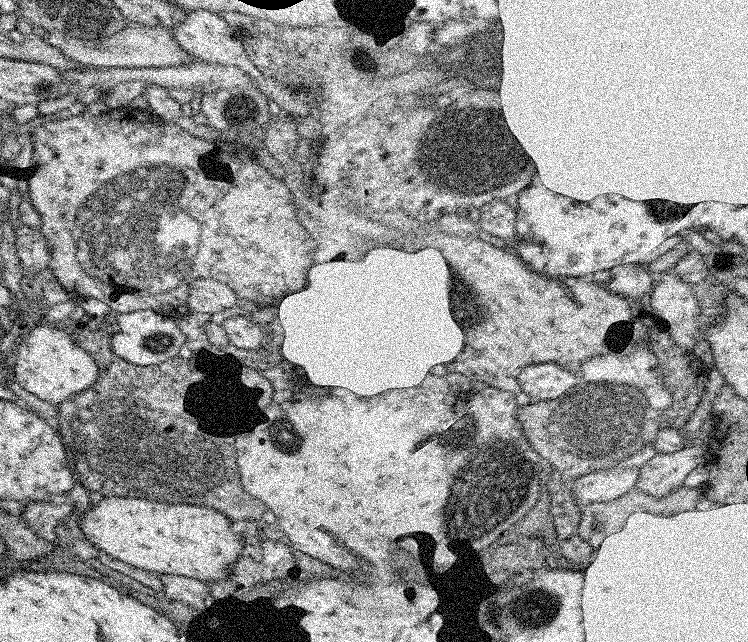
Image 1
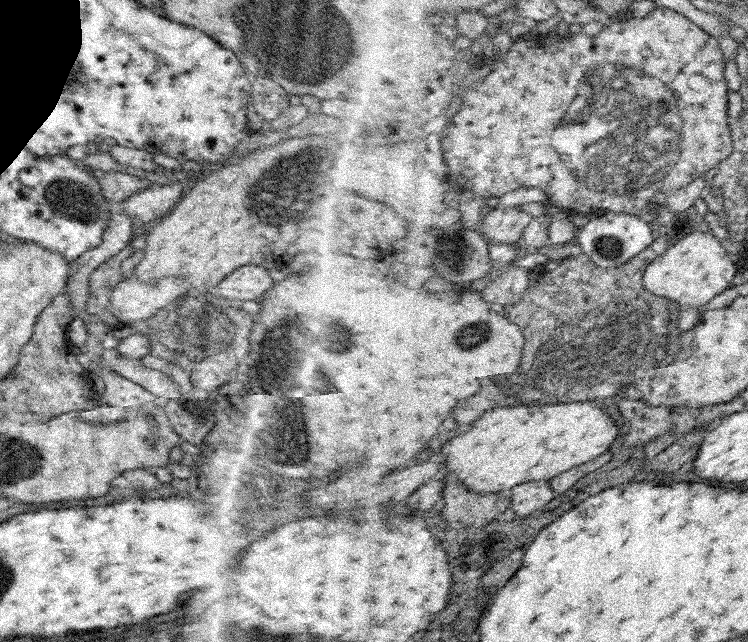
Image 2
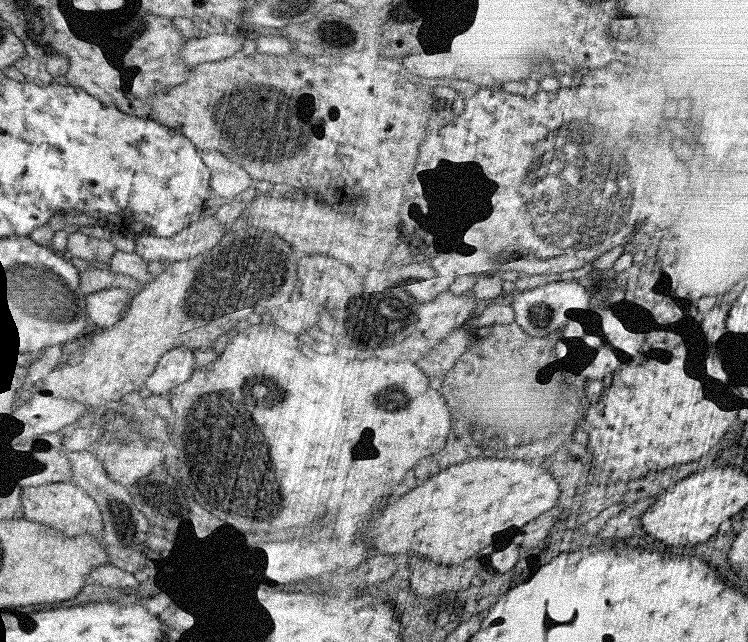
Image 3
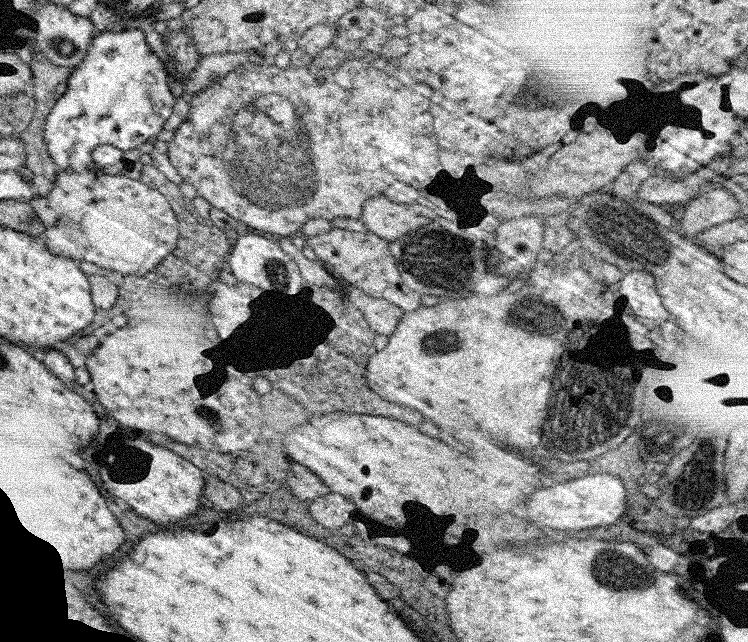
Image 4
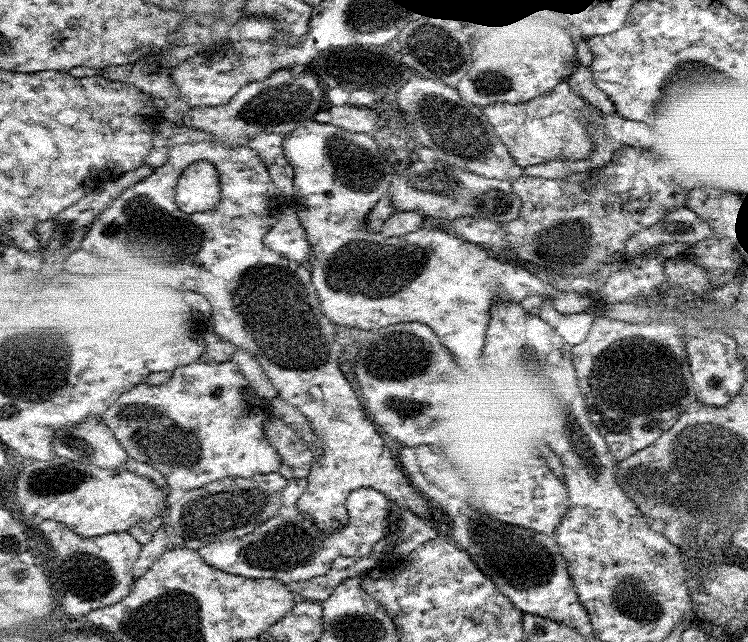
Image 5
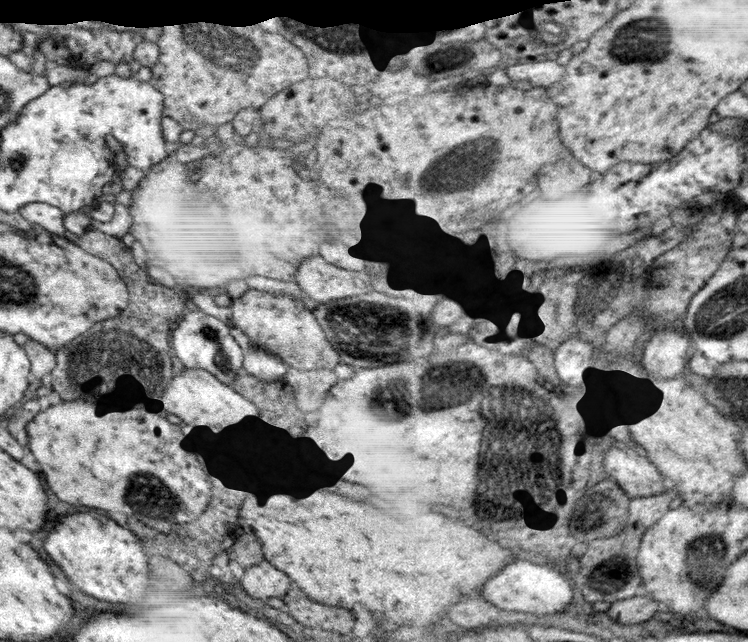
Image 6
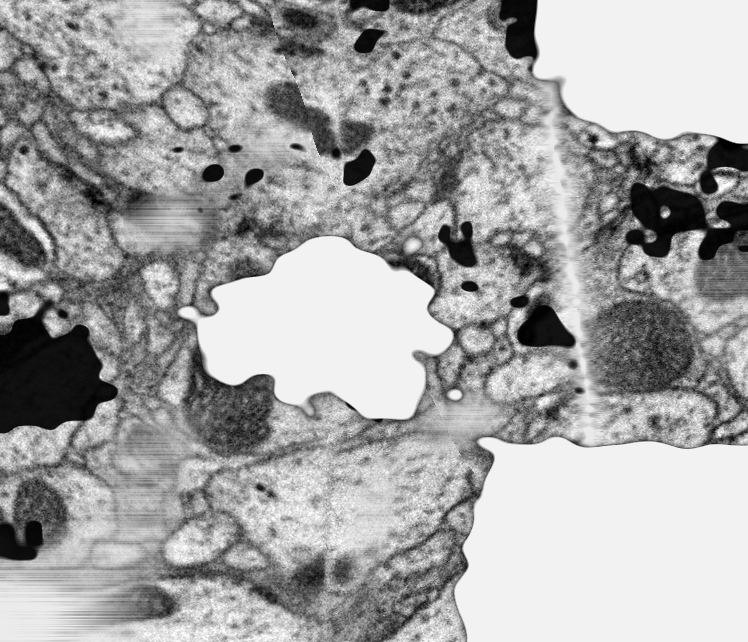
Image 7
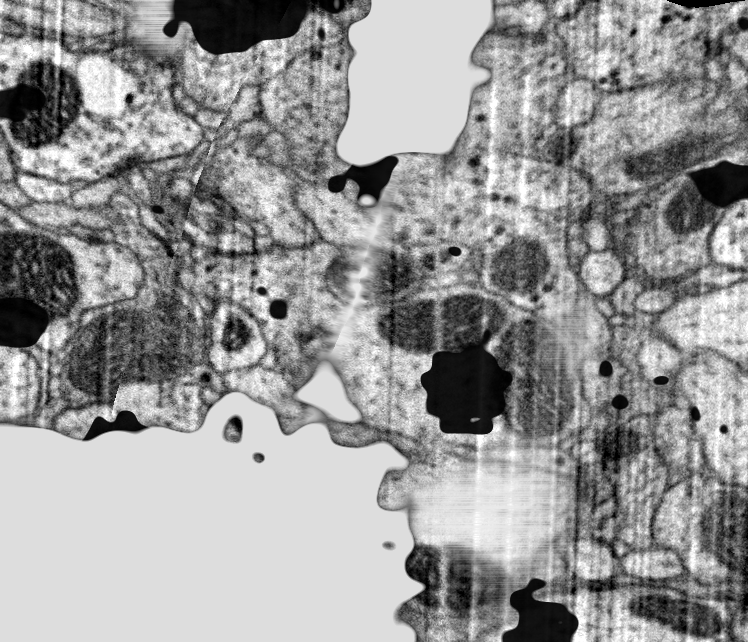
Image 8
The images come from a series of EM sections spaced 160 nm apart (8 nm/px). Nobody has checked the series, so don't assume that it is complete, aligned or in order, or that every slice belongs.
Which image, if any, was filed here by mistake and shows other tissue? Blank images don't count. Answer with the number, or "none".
5

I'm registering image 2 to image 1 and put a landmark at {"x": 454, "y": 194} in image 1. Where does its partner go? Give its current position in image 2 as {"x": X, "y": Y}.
{"x": 305, "y": 75}

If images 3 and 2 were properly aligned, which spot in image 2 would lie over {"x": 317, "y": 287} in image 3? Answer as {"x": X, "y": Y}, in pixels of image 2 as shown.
{"x": 356, "y": 229}

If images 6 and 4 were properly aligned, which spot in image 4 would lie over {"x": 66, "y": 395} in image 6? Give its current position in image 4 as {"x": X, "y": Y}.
{"x": 132, "y": 332}

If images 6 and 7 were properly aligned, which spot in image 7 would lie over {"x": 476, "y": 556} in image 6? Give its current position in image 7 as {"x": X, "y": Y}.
{"x": 266, "y": 493}

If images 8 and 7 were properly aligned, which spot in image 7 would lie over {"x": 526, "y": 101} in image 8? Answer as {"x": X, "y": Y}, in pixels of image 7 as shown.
{"x": 234, "y": 98}

